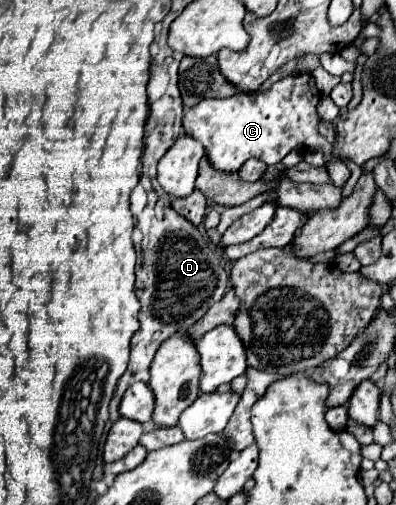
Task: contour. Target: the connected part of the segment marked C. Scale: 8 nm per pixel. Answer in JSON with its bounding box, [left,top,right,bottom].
[182,74,330,172]

